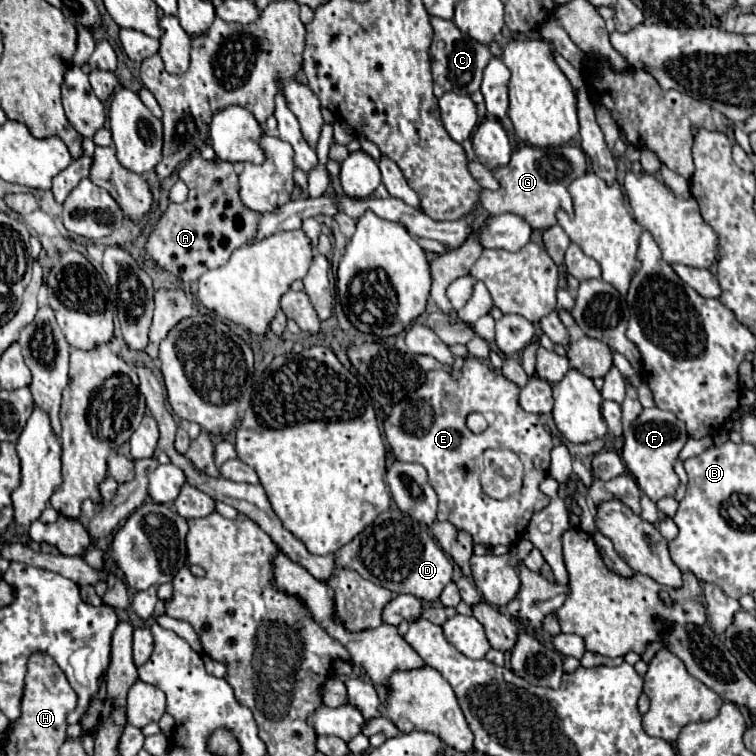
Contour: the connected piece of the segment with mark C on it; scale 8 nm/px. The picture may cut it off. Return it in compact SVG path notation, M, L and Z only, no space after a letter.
M440 17L430 19L434 27L434 41L430 47L430 61L432 61L432 75L434 75L434 95L442 97L448 91L460 93L460 95L472 95L480 89L482 83L482 71L492 59L492 53L486 45L478 43L476 39L470 39L460 33L460 29L454 25L454 21L446 21Z

